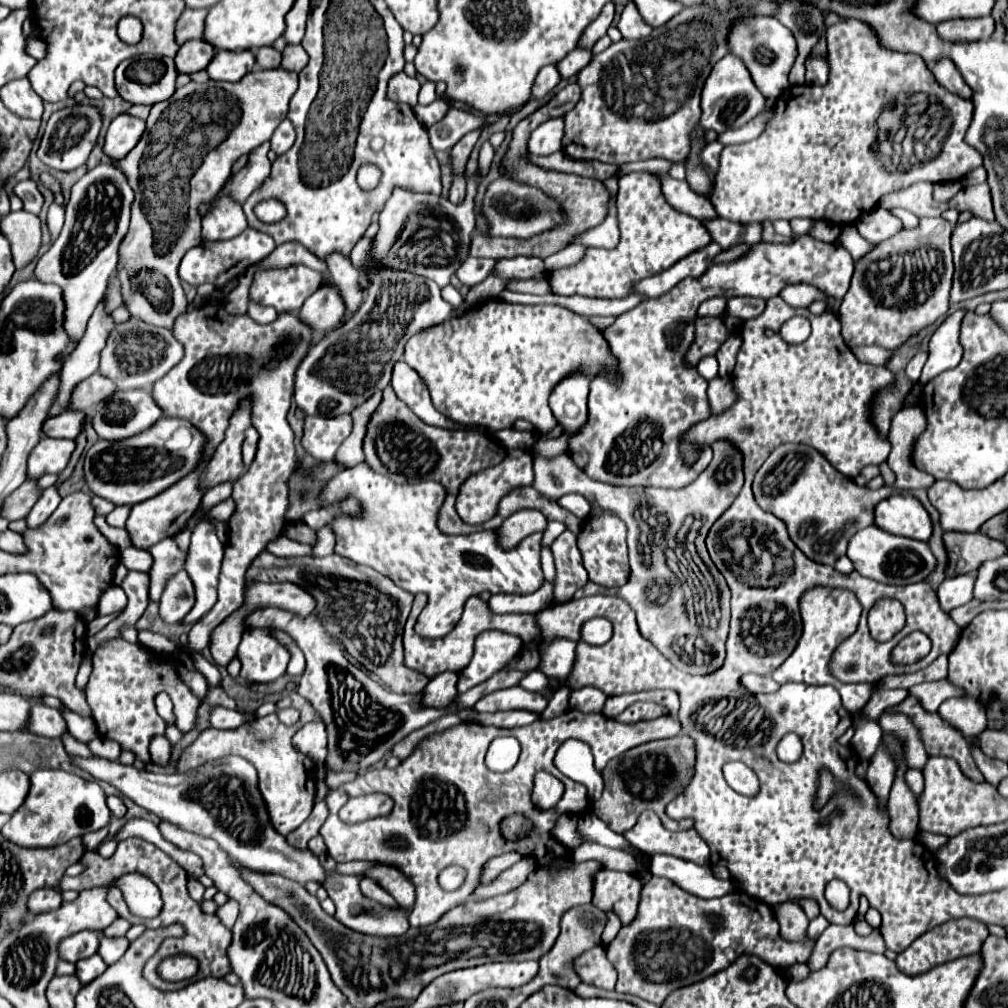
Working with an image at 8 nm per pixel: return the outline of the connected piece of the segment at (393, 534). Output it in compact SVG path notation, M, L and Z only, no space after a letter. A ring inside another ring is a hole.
M361 463L359 467L345 469L331 479L331 483L327 485L327 489L323 493L323 507L331 505L343 497L349 497L349 495L357 497L363 503L363 515L361 515L361 519L341 515L339 519L335 519L331 523L331 527L337 533L335 553L351 559L355 563L373 567L375 571L387 575L389 579L395 579L395 583L409 593L423 591L427 595L427 605L421 611L417 625L415 625L415 631L421 637L437 639L437 637L447 635L459 621L461 607L465 605L465 601L471 595L479 595L481 591L489 591L493 595L495 593L525 595L525 593L535 593L543 585L543 571L541 571L541 563L539 563L543 533L533 533L533 535L525 537L517 545L515 551L503 551L497 545L493 531L481 531L481 533L473 533L473 535L443 535L437 529L437 515L445 501L445 489L443 489L443 485L439 485L435 481L423 481L423 483L415 483L415 485L397 485L391 479L371 471L367 467L367 463Z

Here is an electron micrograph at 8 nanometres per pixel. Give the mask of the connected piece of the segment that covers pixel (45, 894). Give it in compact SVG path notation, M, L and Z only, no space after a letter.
M39 889L33 893L33 897L29 895L27 909L31 915L37 915L37 913L53 911L55 907L59 907L59 903L61 903L61 893L51 891L51 889Z

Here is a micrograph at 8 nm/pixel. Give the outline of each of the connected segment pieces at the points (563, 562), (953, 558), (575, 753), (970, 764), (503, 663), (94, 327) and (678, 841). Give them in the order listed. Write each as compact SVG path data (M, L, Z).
M563 531L551 545L555 555L557 579L555 579L555 601L569 601L571 595L587 583L587 571L581 565L581 553L575 545L575 533Z
M949 531L943 535L949 567L947 577L957 577L969 571L951 571L951 569L979 569L985 561L1007 555L1007 545L991 539L983 533L955 533Z
M568 739L557 750L555 766L563 775L583 783L589 789L589 799L595 801L603 793L603 779L595 771L591 749L582 741Z
M909 695L897 709L913 717L915 725L921 729L929 755L953 757L969 779L973 779L977 783L983 781L983 775L971 757L969 741L961 735L961 731L957 731L953 725L949 725L939 713L923 711L923 705L913 695Z
M485 631L477 637L474 654L467 669L458 674L457 691L465 693L493 674L505 669L523 649L523 641L501 631Z
M105 297L99 301L99 307L95 309L95 315L91 315L87 323L87 331L83 339L79 341L77 349L71 353L71 357L65 361L63 371L61 371L61 383L55 395L53 405L49 407L47 419L61 415L63 411L69 409L69 399L73 389L93 375L99 367L99 351L103 351L107 343L107 335L115 329L115 321L111 313L105 311Z
M651 811L643 813L637 825L631 831L625 831L623 837L633 847L639 847L639 851L647 851L647 855L673 855L709 867L709 847L695 829L671 833Z

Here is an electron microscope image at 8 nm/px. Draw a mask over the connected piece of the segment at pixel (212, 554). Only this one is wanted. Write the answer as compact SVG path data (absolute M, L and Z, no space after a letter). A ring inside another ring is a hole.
M199 523L195 527L189 547L187 559L187 573L195 585L195 605L183 623L199 621L215 603L217 603L217 583L219 583L219 569L221 569L223 545L215 535L215 527L211 523Z

